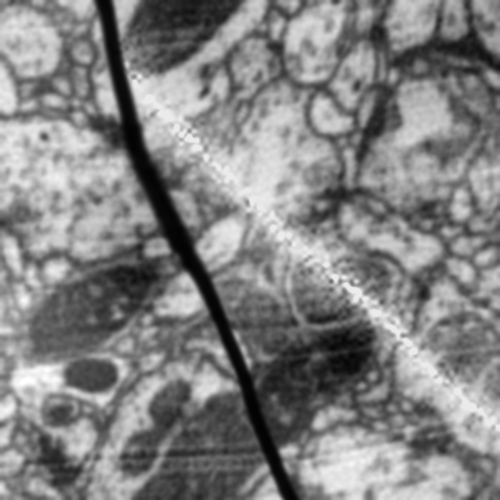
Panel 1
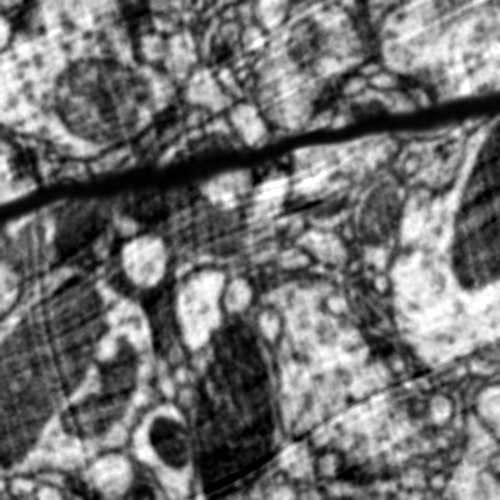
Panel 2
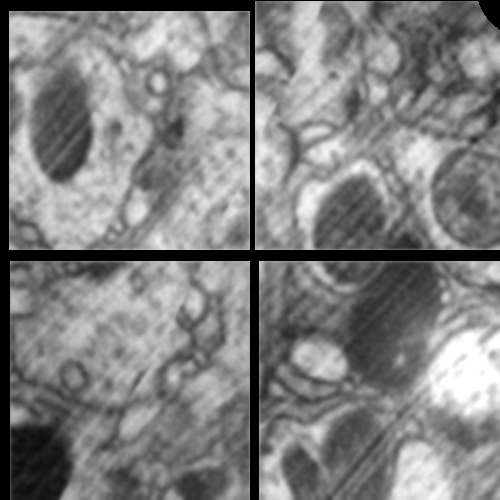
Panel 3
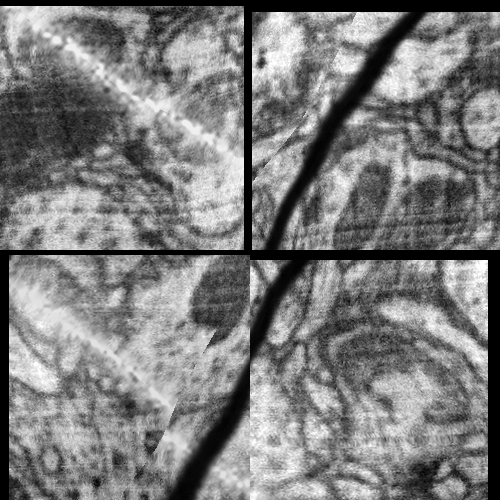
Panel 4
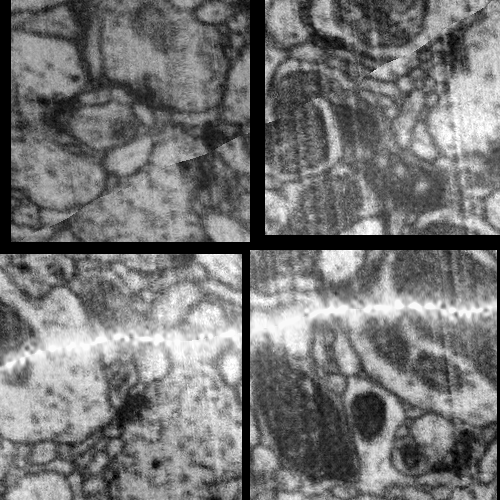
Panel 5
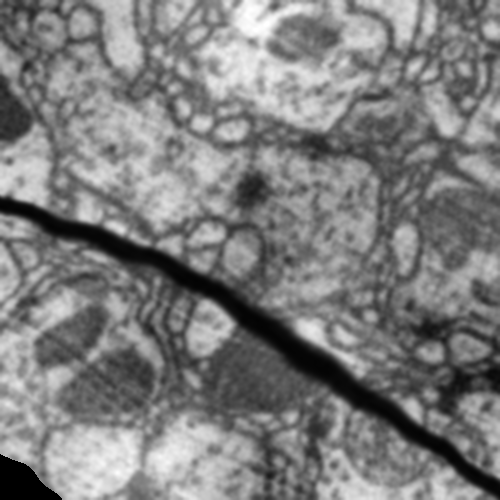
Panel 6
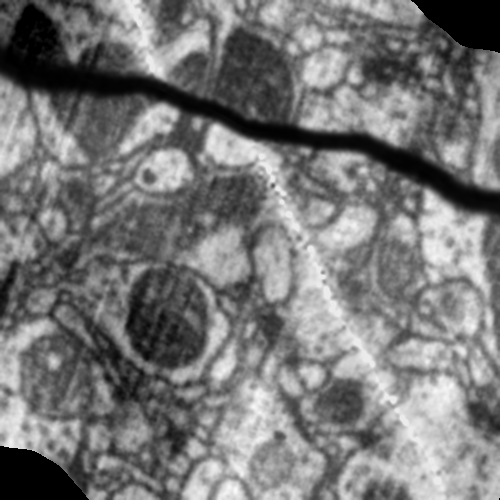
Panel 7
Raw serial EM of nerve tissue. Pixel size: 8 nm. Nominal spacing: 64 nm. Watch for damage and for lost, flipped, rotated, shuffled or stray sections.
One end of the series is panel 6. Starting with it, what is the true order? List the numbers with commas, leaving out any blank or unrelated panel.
6, 4, 3, 1, 5, 2, 7

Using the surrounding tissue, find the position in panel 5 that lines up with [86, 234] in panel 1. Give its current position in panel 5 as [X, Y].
[226, 429]

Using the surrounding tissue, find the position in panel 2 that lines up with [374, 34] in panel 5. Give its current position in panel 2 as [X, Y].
[122, 123]

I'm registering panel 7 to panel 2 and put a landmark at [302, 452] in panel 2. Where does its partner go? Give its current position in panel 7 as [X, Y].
[321, 81]

